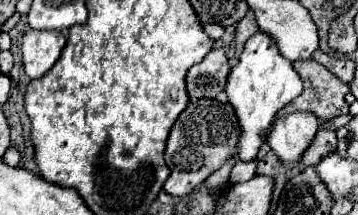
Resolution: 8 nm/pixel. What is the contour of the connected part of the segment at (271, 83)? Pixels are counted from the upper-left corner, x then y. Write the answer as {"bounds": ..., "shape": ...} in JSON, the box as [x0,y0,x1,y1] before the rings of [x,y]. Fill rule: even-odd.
{"bounds":[204,31,302,189],"shape":[[[258,31],[246,41],[244,51],[240,55],[240,63],[232,69],[232,73],[228,77],[226,93],[228,93],[228,101],[234,105],[236,115],[240,119],[242,135],[240,135],[240,143],[238,143],[238,153],[232,159],[228,159],[228,163],[224,167],[221,167],[205,180],[204,186],[209,189],[222,186],[228,181],[230,169],[234,167],[234,163],[238,159],[244,159],[244,161],[256,159],[258,149],[264,143],[262,133],[266,129],[270,129],[274,115],[284,105],[288,105],[296,95],[302,93],[302,81],[300,81],[300,75],[294,69],[294,63],[288,61],[284,55],[280,55],[276,41],[272,41],[272,37],[268,37],[268,33]]]}

